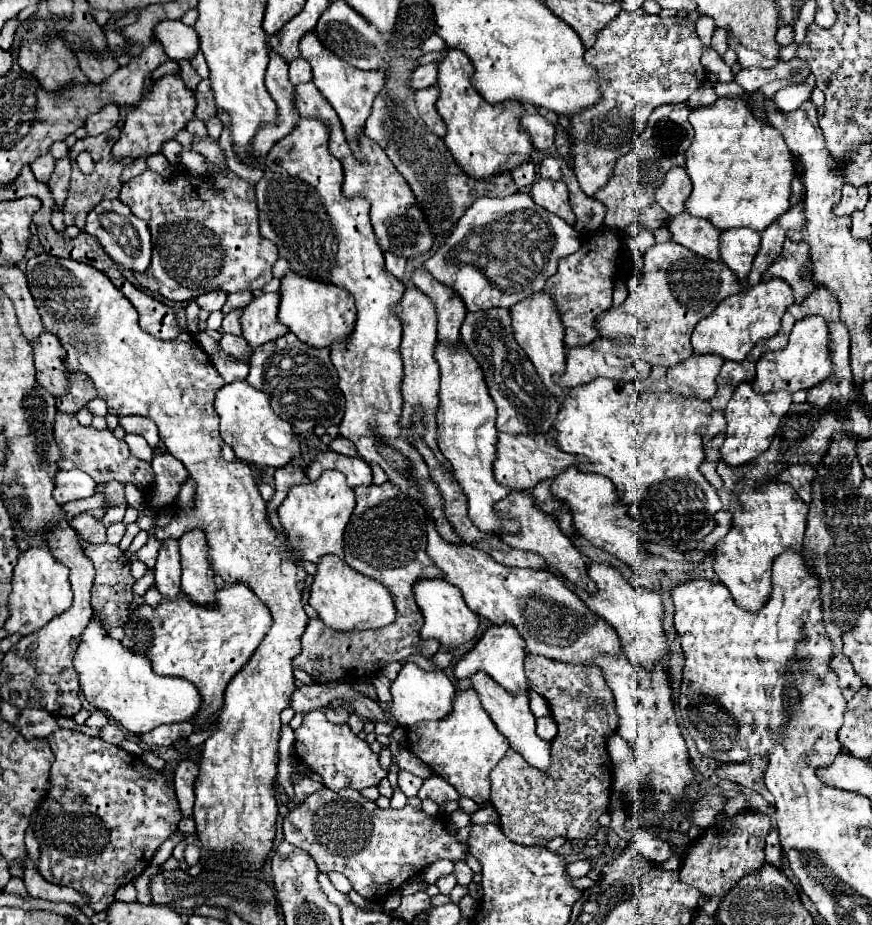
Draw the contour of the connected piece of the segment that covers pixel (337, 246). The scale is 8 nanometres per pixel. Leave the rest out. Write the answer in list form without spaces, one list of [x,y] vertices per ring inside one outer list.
[[[301,118],[295,130],[277,142],[267,154],[265,174],[255,186],[261,234],[275,242],[279,256],[291,264],[293,272],[341,286],[355,298],[355,330],[345,338],[345,342],[341,340],[331,344],[331,362],[339,376],[339,388],[347,400],[345,416],[339,426],[341,436],[349,438],[357,446],[359,456],[367,464],[379,464],[393,484],[427,508],[441,538],[457,544],[461,538],[457,538],[445,518],[443,498],[437,484],[429,478],[415,478],[413,470],[409,476],[397,474],[377,452],[377,438],[373,432],[381,434],[385,444],[403,452],[411,464],[425,464],[423,456],[407,442],[399,424],[403,408],[403,362],[399,356],[401,322],[393,314],[393,306],[403,298],[405,284],[385,268],[383,252],[369,222],[369,200],[357,196],[347,198],[341,192],[343,166],[329,154],[327,130],[329,128],[321,124],[321,120]]]

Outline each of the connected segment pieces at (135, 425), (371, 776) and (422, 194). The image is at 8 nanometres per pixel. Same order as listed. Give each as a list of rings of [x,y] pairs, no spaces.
[[[121,416],[119,418],[119,426],[125,430],[125,434],[139,434],[153,448],[157,448],[159,432],[157,432],[157,426],[153,424],[153,420],[145,418],[145,416]]]
[[[321,710],[307,714],[301,728],[295,730],[295,750],[313,772],[323,776],[323,784],[335,792],[341,788],[363,790],[367,786],[377,786],[387,776],[379,764],[379,756],[369,748],[369,744],[353,734],[349,724],[331,724]]]
[[[381,90],[373,102],[371,114],[365,120],[365,136],[375,140],[387,154],[387,158],[393,162],[393,166],[399,170],[399,174],[407,180],[409,188],[413,190],[413,196],[417,200],[417,206],[425,214],[425,220],[431,228],[431,234],[437,238],[437,242],[451,234],[451,230],[457,226],[459,218],[467,212],[467,208],[483,196],[491,198],[505,198],[509,194],[519,192],[517,184],[513,182],[509,172],[501,172],[495,178],[477,180],[471,178],[467,172],[461,170],[461,166],[455,162],[451,152],[447,150],[443,138],[435,136],[431,130],[425,128],[425,124],[407,108],[403,108],[397,102],[385,100],[385,90]]]

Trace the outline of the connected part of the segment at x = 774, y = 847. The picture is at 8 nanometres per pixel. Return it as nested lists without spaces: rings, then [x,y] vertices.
[[[771,832],[765,842],[765,860],[773,864],[781,864],[781,844],[777,832]]]

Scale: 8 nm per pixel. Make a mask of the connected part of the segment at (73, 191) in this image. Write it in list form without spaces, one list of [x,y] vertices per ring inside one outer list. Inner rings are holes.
[[[115,126],[113,130],[107,130],[107,134],[99,134],[99,136],[87,136],[83,140],[77,140],[75,146],[69,150],[69,158],[71,158],[71,188],[69,188],[69,196],[65,200],[65,206],[63,206],[63,214],[65,214],[65,224],[67,226],[79,226],[81,230],[85,228],[85,218],[87,214],[101,202],[101,200],[117,200],[119,198],[119,190],[121,190],[121,172],[125,166],[131,164],[131,160],[125,160],[125,162],[115,162],[111,158],[111,146],[117,142],[121,130]],[[79,152],[89,152],[93,156],[93,162],[95,162],[95,172],[85,176],[79,166],[75,164],[75,158],[79,156]]]

